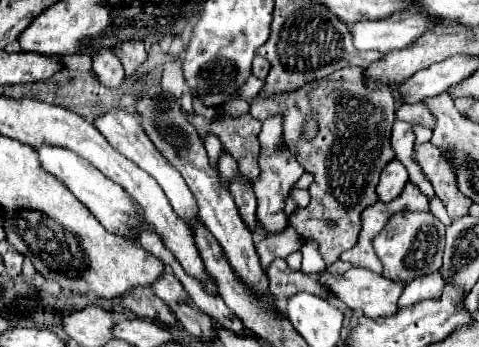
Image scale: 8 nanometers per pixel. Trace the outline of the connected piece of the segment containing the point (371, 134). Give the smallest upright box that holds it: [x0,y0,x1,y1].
[250,67,396,265]

